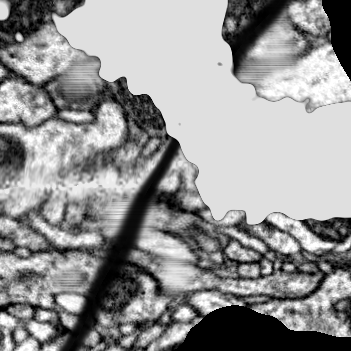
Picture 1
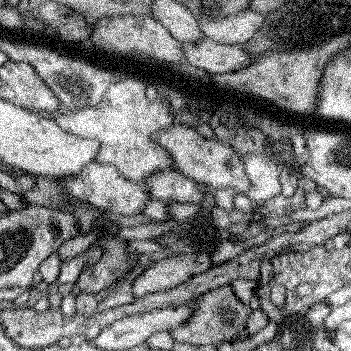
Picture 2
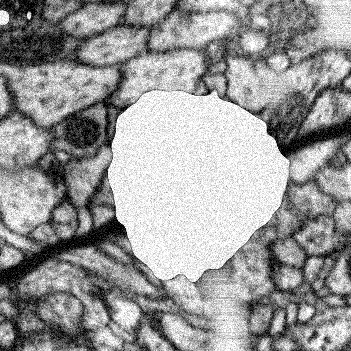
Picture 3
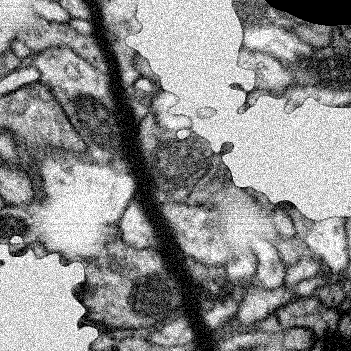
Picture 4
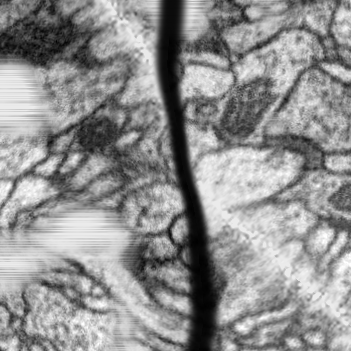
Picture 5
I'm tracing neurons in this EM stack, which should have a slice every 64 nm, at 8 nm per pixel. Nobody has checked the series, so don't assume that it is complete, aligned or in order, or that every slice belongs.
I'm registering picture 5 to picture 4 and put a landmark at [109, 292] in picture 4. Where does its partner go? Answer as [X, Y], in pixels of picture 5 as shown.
[246, 286]

